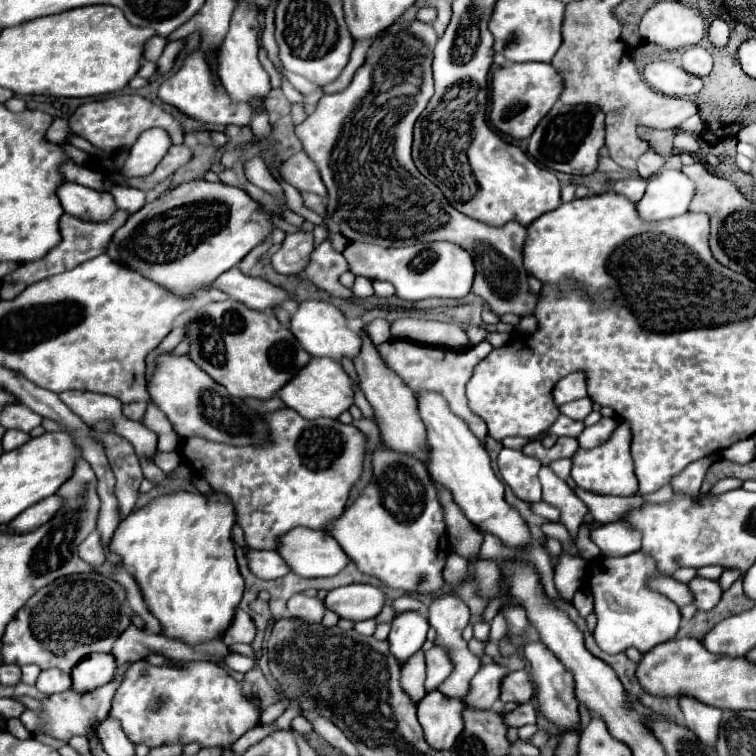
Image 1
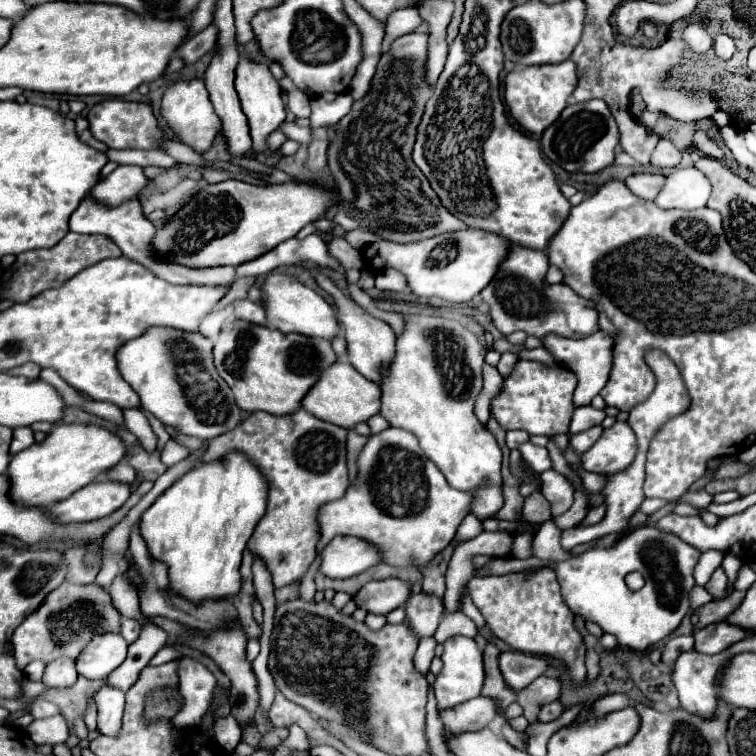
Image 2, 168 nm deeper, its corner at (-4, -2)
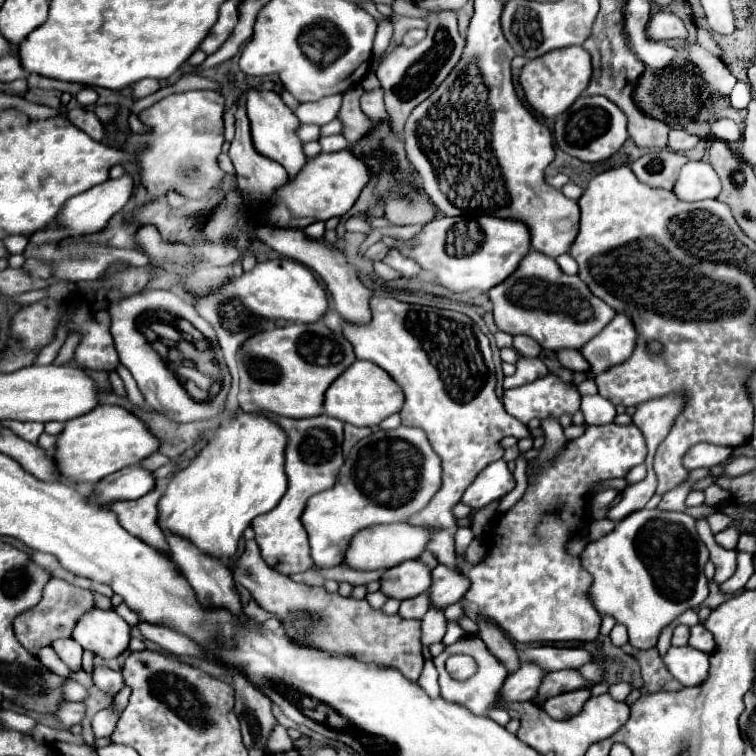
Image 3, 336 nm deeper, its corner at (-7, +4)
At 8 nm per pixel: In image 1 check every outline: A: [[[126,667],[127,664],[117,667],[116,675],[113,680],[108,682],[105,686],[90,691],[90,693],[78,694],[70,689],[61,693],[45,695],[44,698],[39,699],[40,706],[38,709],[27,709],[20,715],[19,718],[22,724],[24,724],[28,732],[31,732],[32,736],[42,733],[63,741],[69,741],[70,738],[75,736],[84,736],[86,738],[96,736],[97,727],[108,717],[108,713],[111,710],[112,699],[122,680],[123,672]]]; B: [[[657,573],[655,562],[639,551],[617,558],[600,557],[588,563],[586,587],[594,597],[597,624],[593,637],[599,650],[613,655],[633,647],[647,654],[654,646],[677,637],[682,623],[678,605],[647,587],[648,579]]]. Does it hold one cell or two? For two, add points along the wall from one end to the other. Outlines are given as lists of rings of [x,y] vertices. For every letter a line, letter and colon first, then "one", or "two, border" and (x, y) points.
A: one
B: one

